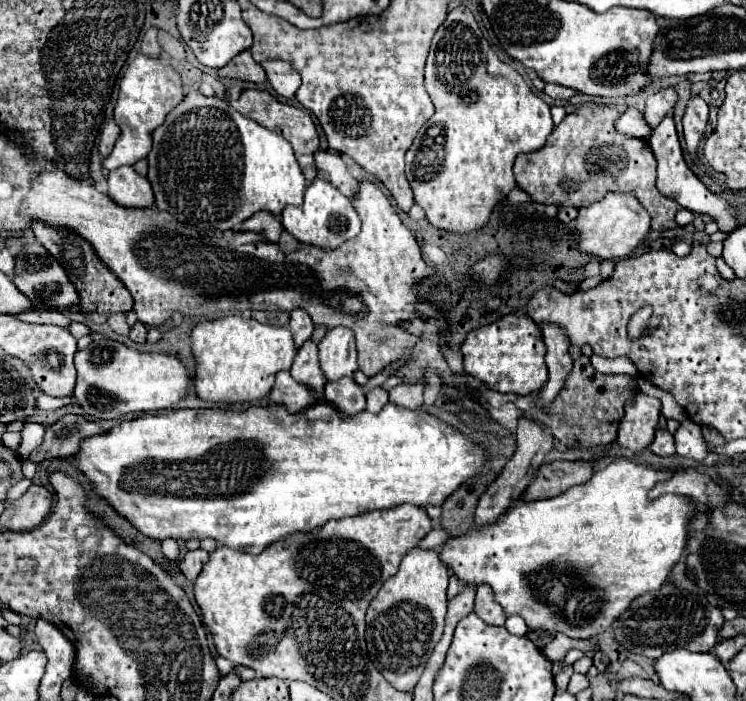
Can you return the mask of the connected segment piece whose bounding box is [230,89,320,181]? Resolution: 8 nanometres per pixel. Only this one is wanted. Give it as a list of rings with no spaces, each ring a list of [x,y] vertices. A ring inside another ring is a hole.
[[[246,89],[238,101],[232,101],[230,103],[238,113],[242,113],[244,117],[280,133],[292,147],[294,147],[294,153],[296,153],[296,159],[302,167],[302,173],[308,181],[314,181],[316,179],[316,165],[314,165],[314,153],[320,149],[320,139],[318,139],[318,131],[316,131],[316,125],[312,123],[310,115],[304,111],[304,109],[298,109],[294,105],[286,105],[286,103],[280,103],[276,101],[274,95],[270,95],[268,91],[258,91],[258,89]]]

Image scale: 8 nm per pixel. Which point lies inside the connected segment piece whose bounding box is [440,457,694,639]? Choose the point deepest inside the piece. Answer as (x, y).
(572, 563)

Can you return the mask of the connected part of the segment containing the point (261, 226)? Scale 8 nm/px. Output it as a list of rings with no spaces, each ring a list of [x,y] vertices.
[[[258,211],[258,213],[254,213],[250,219],[246,219],[242,223],[242,231],[254,231],[254,233],[260,233],[266,239],[278,243],[280,233],[282,233],[282,223],[272,213]]]

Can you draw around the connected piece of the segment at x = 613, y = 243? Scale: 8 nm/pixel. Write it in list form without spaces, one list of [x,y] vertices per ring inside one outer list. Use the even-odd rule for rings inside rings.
[[[610,193],[592,207],[578,209],[574,239],[578,251],[582,253],[600,259],[620,259],[630,255],[638,247],[638,243],[646,237],[648,231],[650,231],[650,215],[646,215],[646,211],[640,207],[634,195]]]

